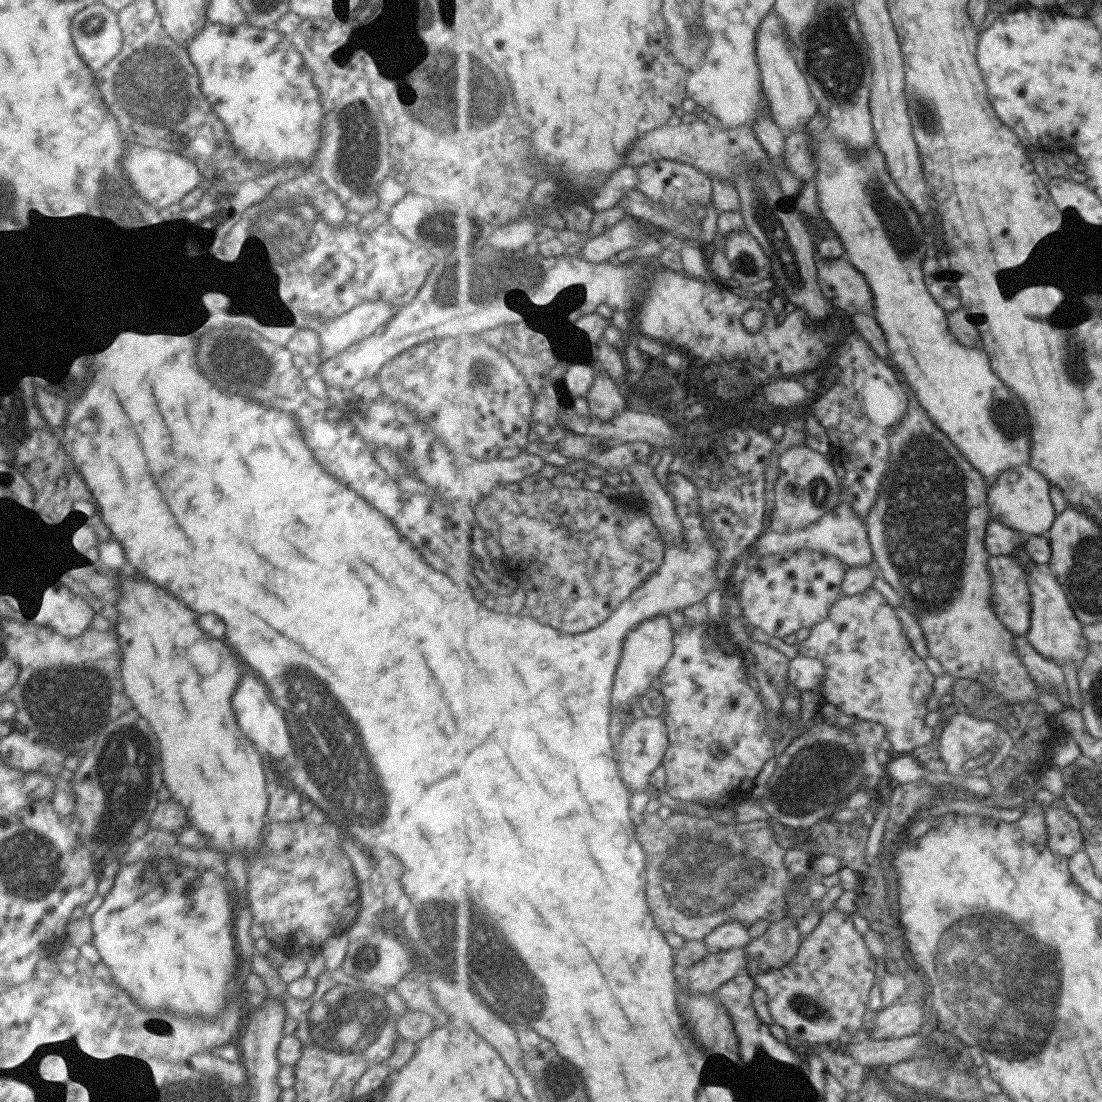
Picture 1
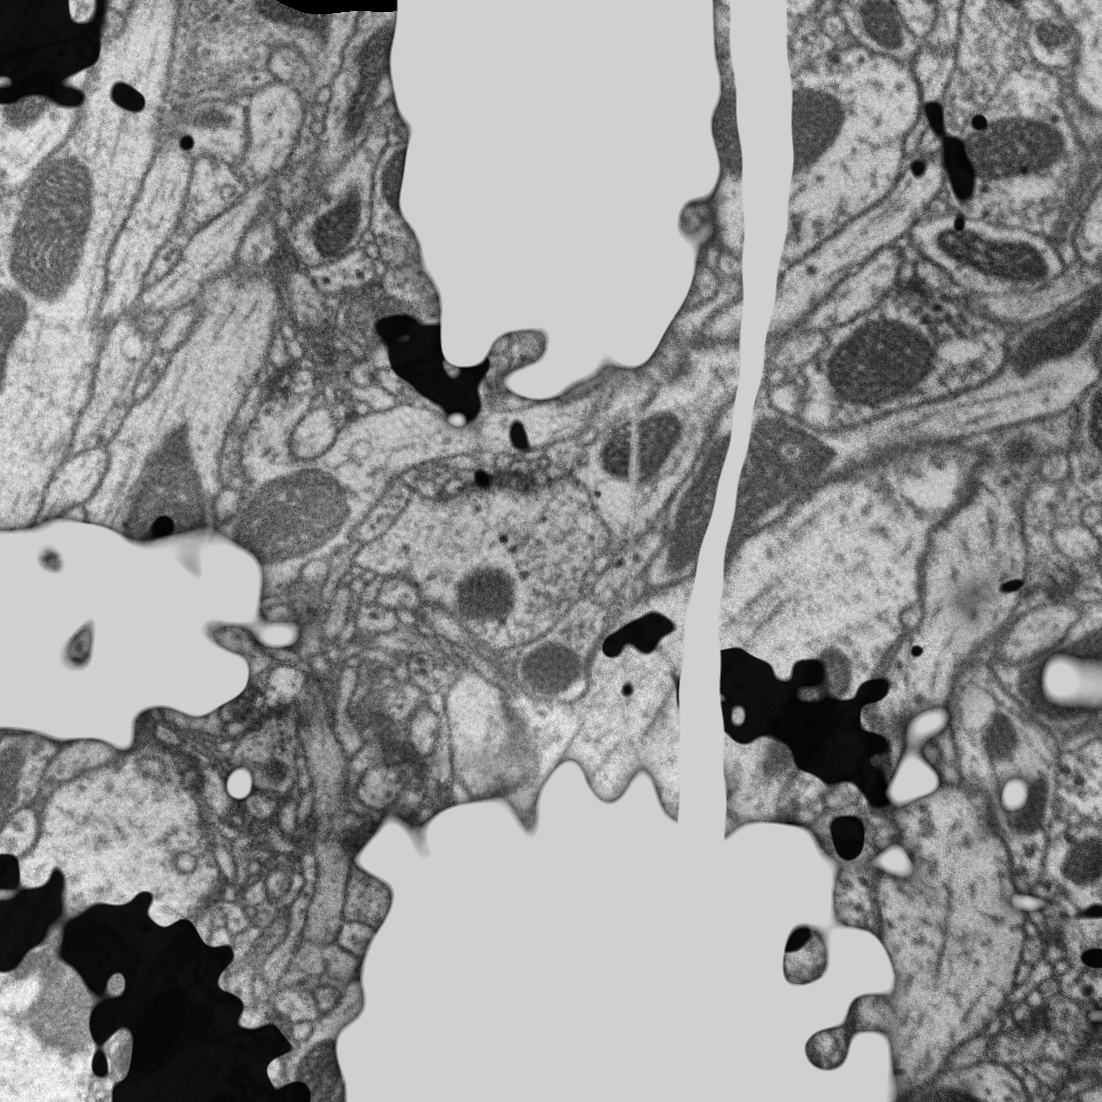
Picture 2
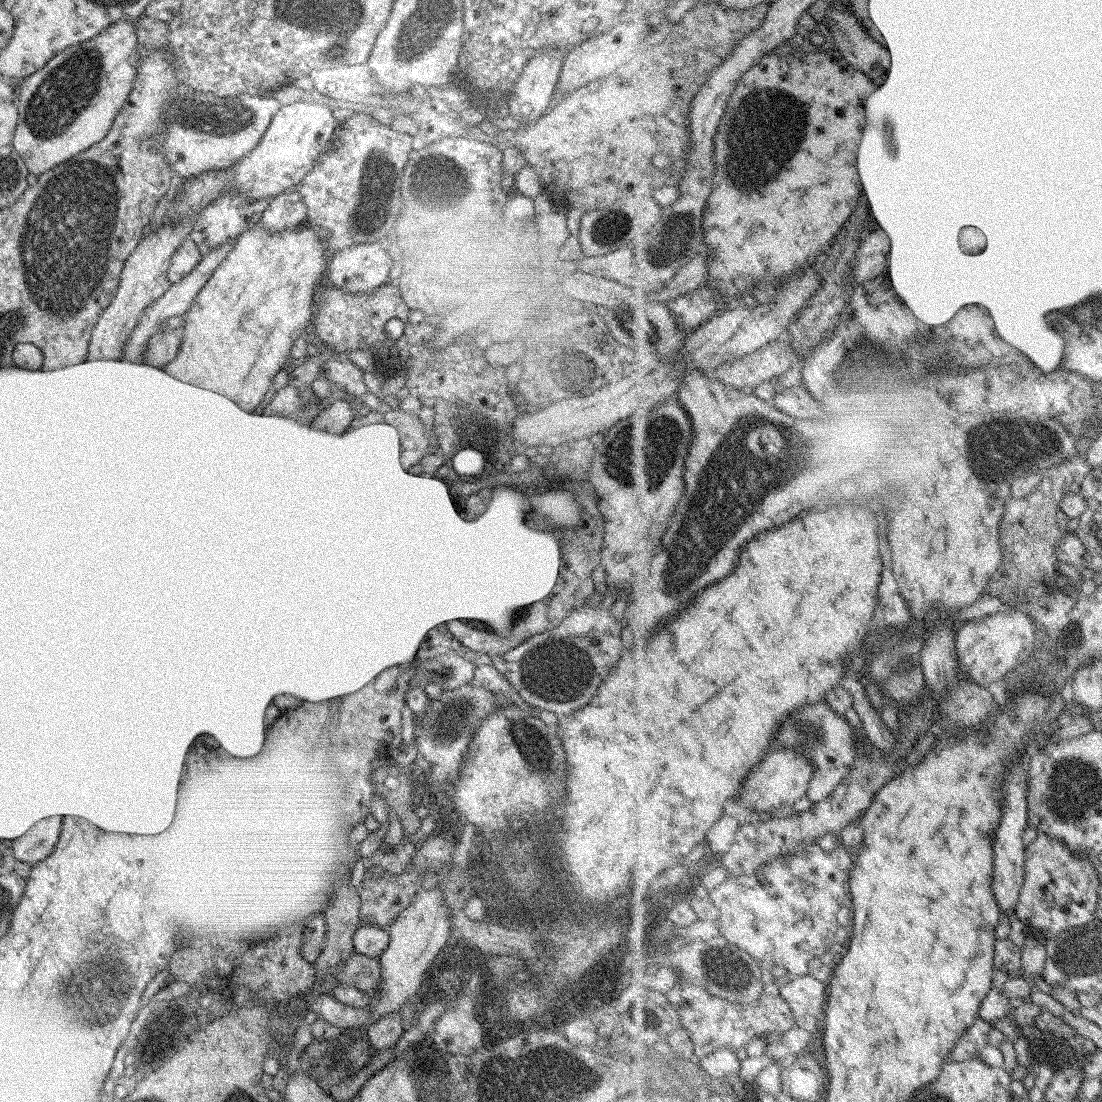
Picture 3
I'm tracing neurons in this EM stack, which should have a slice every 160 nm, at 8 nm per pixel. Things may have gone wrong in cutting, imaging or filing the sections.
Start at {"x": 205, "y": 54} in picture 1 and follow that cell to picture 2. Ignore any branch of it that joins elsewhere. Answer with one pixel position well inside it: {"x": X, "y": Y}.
{"x": 832, "y": 137}

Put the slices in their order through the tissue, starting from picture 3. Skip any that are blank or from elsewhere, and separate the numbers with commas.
3, 2, 1

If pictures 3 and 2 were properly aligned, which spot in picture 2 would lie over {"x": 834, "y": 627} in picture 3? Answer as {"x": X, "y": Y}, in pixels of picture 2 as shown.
{"x": 859, "y": 629}

